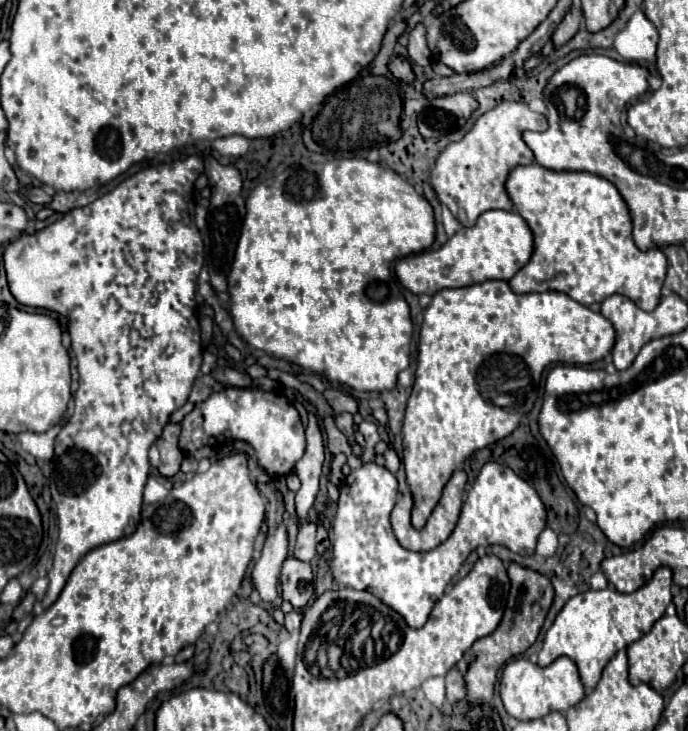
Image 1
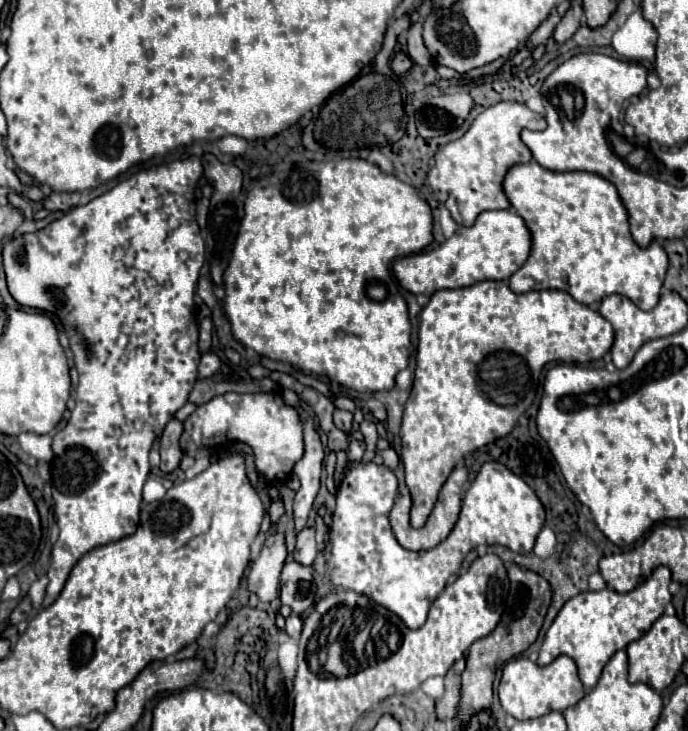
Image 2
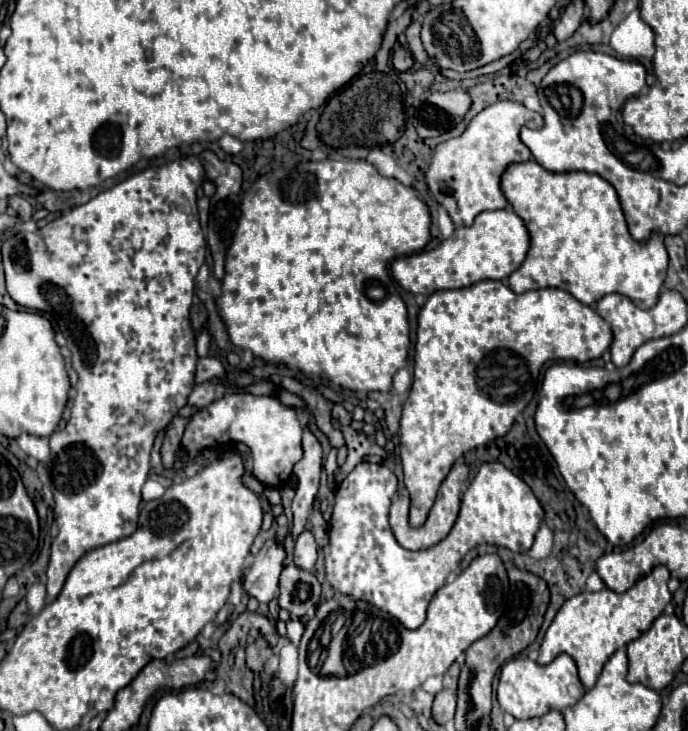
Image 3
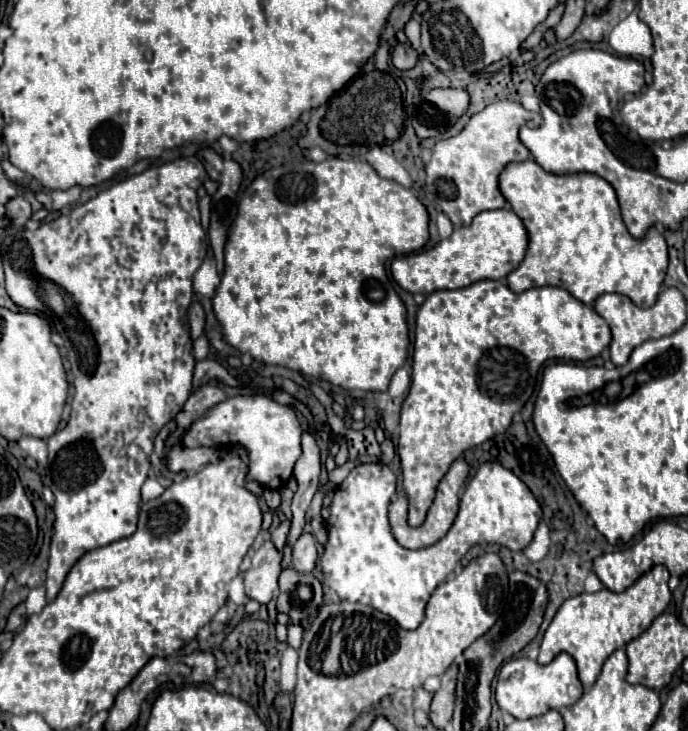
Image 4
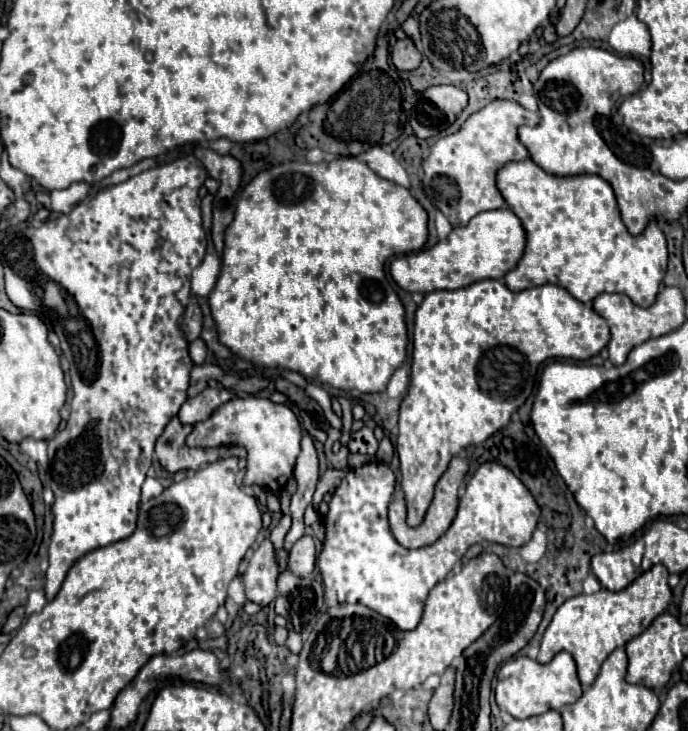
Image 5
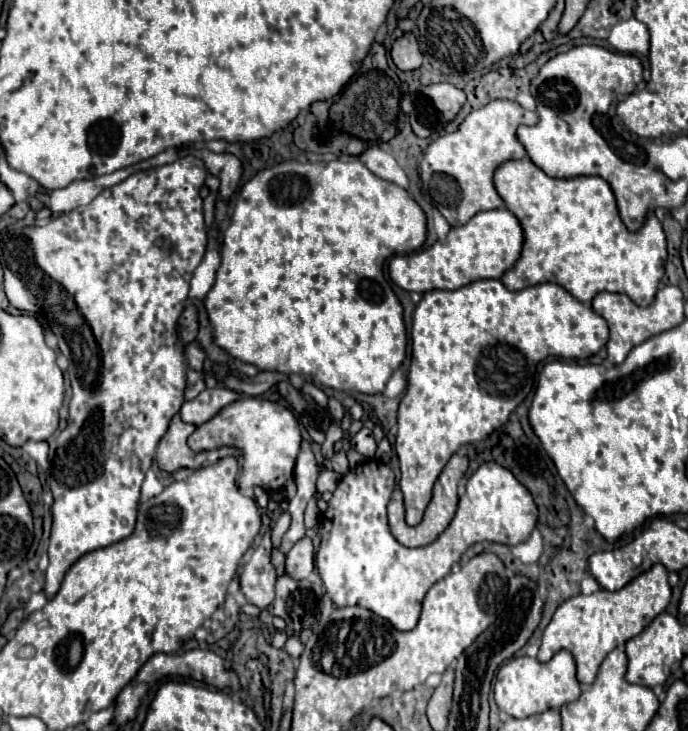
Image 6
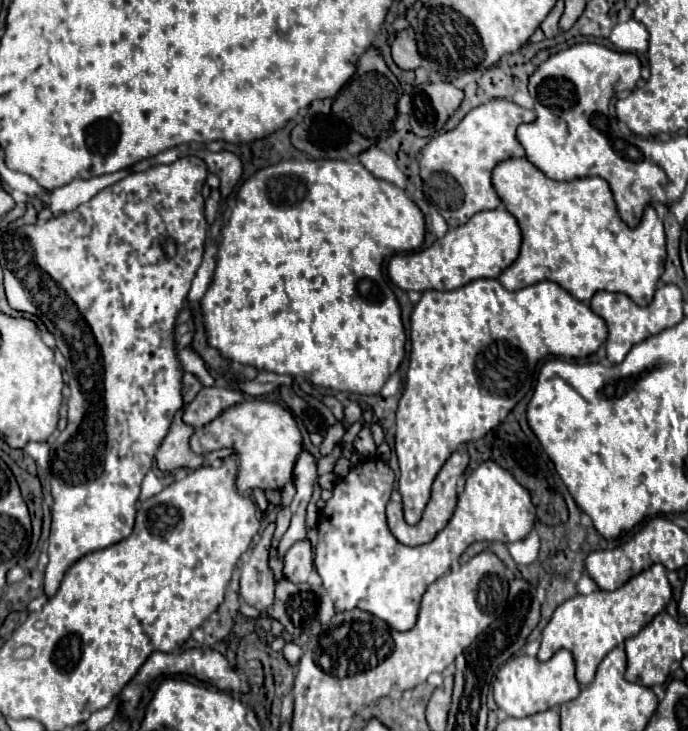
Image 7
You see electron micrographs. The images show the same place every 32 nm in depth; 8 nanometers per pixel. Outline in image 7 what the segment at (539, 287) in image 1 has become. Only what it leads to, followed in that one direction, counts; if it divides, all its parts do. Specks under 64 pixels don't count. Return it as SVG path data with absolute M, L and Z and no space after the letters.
M510 158L496 164L492 186L522 230L518 258L498 276L506 290L554 280L582 302L590 300L598 290L624 292L640 306L652 302L666 260L666 236L662 220L652 210L654 206L646 206L640 224L630 228L620 220L604 178L554 182L526 158Z

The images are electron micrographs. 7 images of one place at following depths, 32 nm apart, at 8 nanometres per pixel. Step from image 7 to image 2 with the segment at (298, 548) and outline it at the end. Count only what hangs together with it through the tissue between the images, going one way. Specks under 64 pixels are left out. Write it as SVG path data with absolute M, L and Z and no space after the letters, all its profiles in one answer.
M304 528L296 538L296 550L294 560L302 566L312 566L316 560L316 540L314 540L314 528Z

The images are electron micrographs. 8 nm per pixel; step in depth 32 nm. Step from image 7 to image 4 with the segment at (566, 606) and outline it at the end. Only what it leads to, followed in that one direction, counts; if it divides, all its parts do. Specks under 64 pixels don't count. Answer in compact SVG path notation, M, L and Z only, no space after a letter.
M654 566L646 574L642 574L630 588L624 592L610 592L602 588L596 594L578 594L568 598L556 612L550 622L544 640L540 644L540 664L548 664L556 654L568 652L578 666L578 676L584 688L592 686L592 680L600 674L600 664L616 650L624 648L630 640L640 636L656 616L660 616L672 594L668 588L668 570L664 566Z

